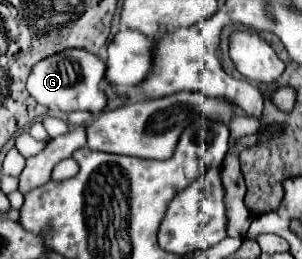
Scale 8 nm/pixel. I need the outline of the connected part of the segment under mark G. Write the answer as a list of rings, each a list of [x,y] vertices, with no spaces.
[[[67,48],[59,54],[47,56],[45,60],[37,62],[31,68],[31,74],[27,78],[27,92],[39,104],[43,104],[51,110],[101,112],[107,102],[105,94],[101,94],[101,90],[99,90],[103,76],[105,76],[105,64],[101,62],[99,56],[95,56],[83,48]]]

